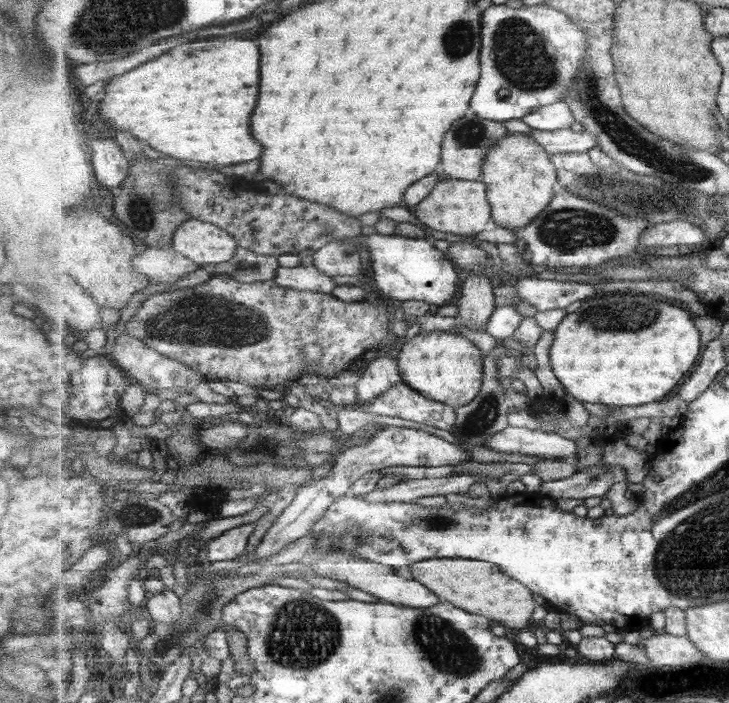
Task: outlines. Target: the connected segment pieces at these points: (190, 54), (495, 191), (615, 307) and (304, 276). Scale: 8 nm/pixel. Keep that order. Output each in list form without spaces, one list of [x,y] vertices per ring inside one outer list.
[[[209,38],[209,40],[197,40],[197,42],[187,42],[187,44],[181,44],[173,50],[169,50],[169,54],[163,54],[159,56],[157,60],[153,62],[147,62],[143,64],[141,68],[125,74],[125,76],[116,77],[113,80],[109,80],[105,84],[105,90],[103,94],[98,97],[100,103],[99,114],[103,118],[104,127],[109,125],[113,127],[115,132],[127,132],[131,136],[137,136],[141,140],[147,140],[153,148],[173,156],[173,158],[179,158],[175,160],[175,163],[181,162],[181,160],[197,160],[197,162],[203,162],[203,164],[219,166],[231,166],[231,164],[243,164],[243,162],[251,162],[251,160],[257,160],[263,156],[265,148],[253,138],[253,132],[251,132],[251,114],[253,110],[257,108],[257,102],[259,102],[259,86],[261,86],[261,52],[259,52],[259,44],[257,40],[243,40],[243,38]]]
[[[509,133],[497,145],[489,149],[484,160],[484,174],[481,180],[488,184],[488,199],[492,205],[493,225],[513,230],[517,227],[527,227],[533,219],[541,216],[560,188],[556,165],[551,160],[551,153],[537,143],[527,133]]]
[[[605,294],[599,296],[599,298],[597,298],[597,296],[598,295],[594,295],[593,298],[582,302],[579,310],[568,314],[563,322],[561,322],[561,325],[559,325],[559,328],[555,330],[555,341],[553,347],[550,349],[550,360],[554,373],[559,377],[566,391],[578,401],[615,407],[641,406],[642,404],[663,401],[663,398],[667,398],[667,394],[669,394],[673,388],[677,388],[679,382],[681,382],[683,378],[686,378],[687,374],[691,373],[691,370],[694,370],[698,365],[699,356],[702,356],[701,350],[703,350],[703,342],[701,342],[701,332],[699,332],[699,328],[695,326],[695,316],[689,314],[687,307],[673,306],[673,304],[667,304],[667,302],[661,302],[661,300],[643,296],[643,294]]]
[[[314,264],[311,266],[297,266],[295,268],[287,268],[280,266],[277,269],[277,275],[274,282],[284,288],[294,290],[323,292],[331,294],[337,284],[332,277],[326,276]]]

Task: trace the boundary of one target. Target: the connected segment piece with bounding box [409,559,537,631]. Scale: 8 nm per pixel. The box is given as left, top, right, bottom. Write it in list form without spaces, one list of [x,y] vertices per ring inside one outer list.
[[[432,559],[409,566],[412,578],[421,581],[427,588],[433,588],[437,596],[441,596],[441,602],[457,604],[459,608],[465,608],[467,612],[477,612],[481,616],[495,620],[494,624],[517,630],[529,629],[534,625],[533,612],[537,608],[533,592],[513,580],[501,571],[501,567],[481,560],[445,560]]]

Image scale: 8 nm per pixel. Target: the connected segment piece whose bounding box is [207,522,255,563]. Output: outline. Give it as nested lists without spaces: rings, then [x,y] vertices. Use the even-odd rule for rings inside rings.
[[[255,523],[243,524],[225,532],[223,536],[208,542],[207,560],[209,563],[239,559],[249,546],[249,536],[255,532]]]

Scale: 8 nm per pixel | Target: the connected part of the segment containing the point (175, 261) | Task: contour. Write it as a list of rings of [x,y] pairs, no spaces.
[[[173,246],[163,250],[146,247],[133,257],[133,264],[140,274],[149,278],[153,284],[166,284],[179,281],[201,266],[177,252]]]

